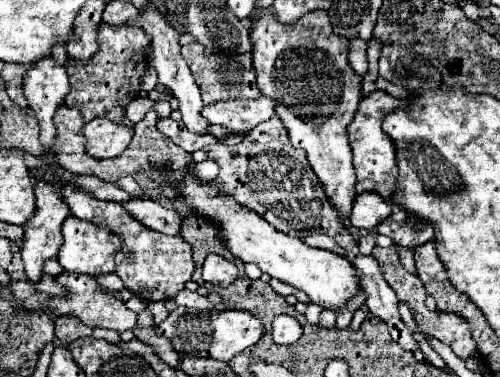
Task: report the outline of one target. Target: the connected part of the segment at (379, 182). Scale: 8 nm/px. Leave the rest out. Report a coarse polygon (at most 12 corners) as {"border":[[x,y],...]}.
{"border":[[382,90],[362,98],[348,126],[356,194],[390,200],[394,142],[382,118],[406,102]]}

